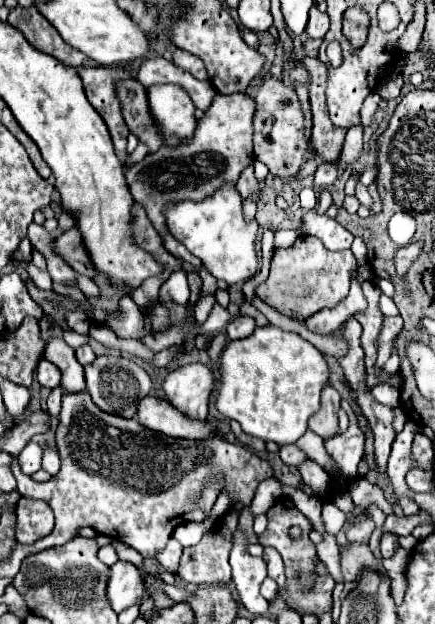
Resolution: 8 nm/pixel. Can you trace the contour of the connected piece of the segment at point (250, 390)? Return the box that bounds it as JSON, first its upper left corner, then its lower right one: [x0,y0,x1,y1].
[219,324,329,446]

